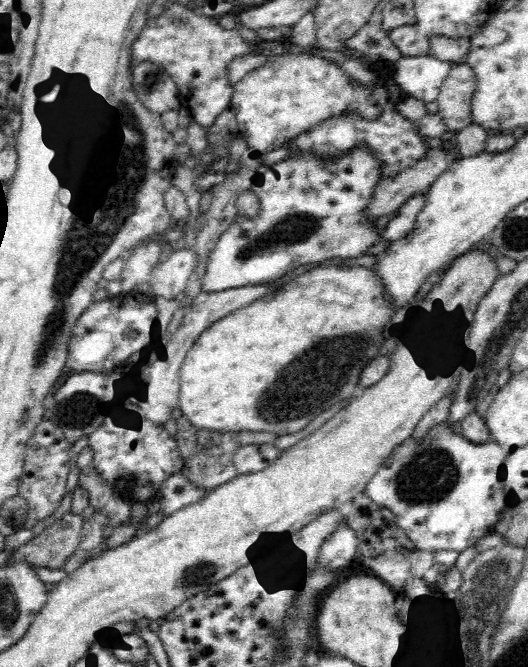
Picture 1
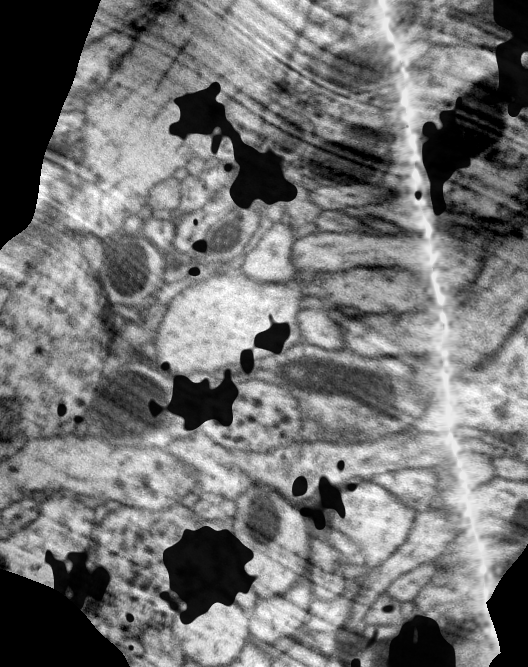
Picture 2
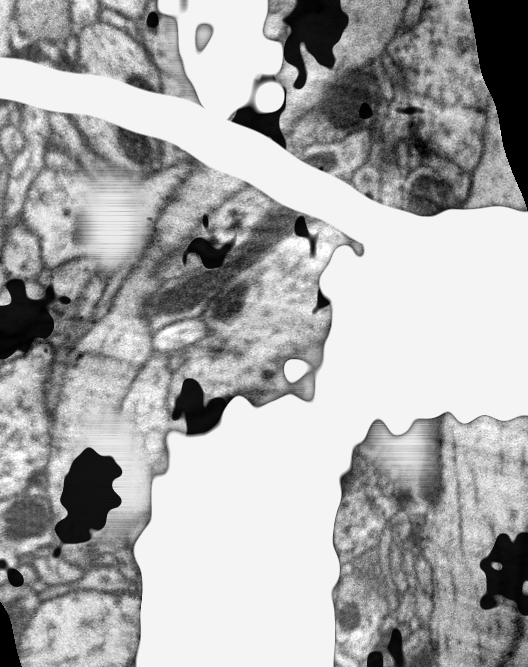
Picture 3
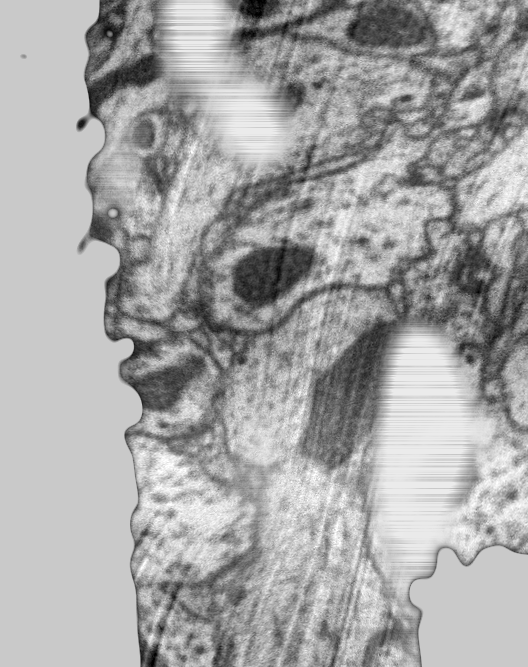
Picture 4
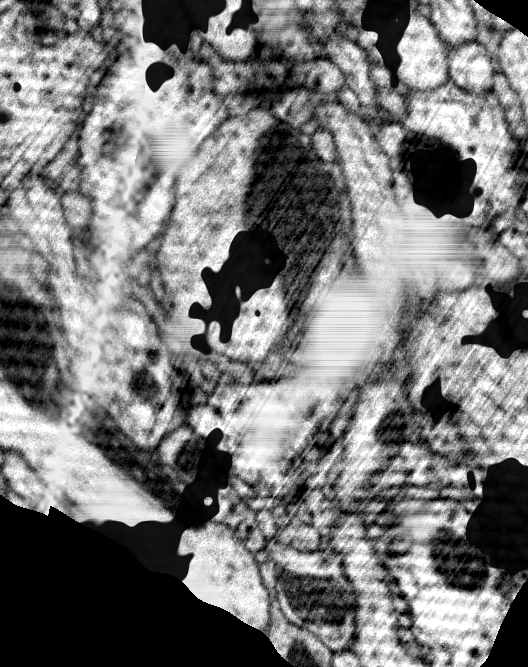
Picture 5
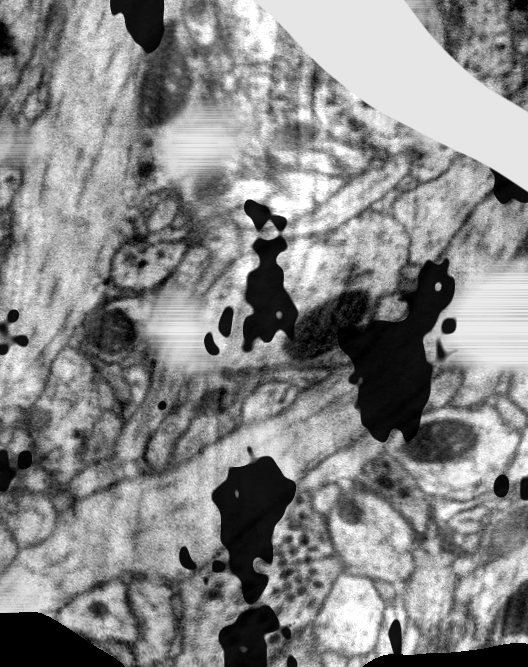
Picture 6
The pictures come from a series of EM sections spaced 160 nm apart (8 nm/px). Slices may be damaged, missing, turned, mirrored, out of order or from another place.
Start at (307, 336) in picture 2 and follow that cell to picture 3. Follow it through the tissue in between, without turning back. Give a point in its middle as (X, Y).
(184, 333)

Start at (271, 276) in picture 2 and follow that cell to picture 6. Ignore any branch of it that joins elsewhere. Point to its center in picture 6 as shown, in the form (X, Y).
(305, 188)

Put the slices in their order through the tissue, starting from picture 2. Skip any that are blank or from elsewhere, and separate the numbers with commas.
2, 3, 6, 1, 5, 4

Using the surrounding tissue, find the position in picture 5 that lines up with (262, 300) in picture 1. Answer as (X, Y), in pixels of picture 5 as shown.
(174, 230)

